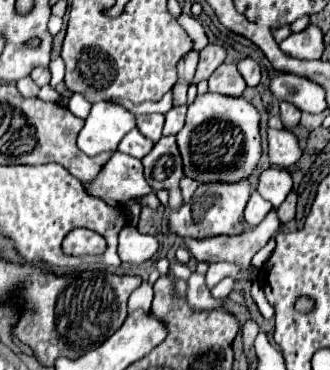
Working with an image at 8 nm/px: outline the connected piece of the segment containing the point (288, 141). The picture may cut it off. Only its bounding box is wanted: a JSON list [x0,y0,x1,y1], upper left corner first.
[268,130,302,168]

